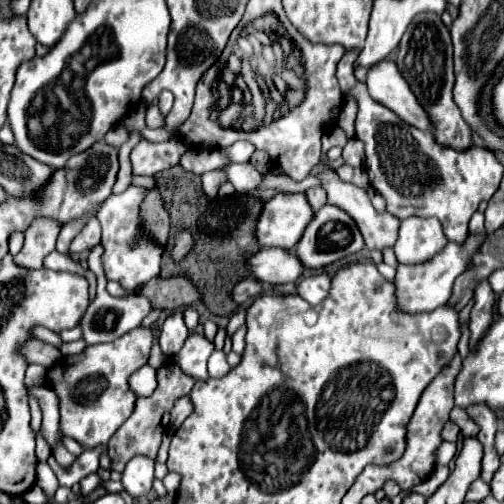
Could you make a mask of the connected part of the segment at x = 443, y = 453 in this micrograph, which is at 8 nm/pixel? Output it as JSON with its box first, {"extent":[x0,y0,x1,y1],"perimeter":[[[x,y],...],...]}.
{"extent":[437,441,456,465],"perimeter":[[[444,441],[443,445],[439,447],[439,451],[437,451],[437,463],[443,463],[443,465],[447,465],[447,463],[449,463],[449,461],[456,456],[456,454],[456,443]]]}

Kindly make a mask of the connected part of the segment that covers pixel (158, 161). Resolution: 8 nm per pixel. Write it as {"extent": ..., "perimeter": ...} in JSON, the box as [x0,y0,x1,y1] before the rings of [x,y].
{"extent":[131,137,185,175],"perimeter":[[[171,137],[165,143],[153,143],[143,139],[131,151],[133,175],[157,175],[161,171],[167,171],[179,163],[179,157],[183,153],[185,145],[179,141],[179,137]]]}

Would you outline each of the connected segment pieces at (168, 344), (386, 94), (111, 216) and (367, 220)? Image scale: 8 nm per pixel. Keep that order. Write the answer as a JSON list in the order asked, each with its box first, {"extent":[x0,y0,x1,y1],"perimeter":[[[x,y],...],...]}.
[{"extent":[159,311,189,357],"perimeter":[[[175,311],[165,319],[165,323],[161,327],[159,345],[167,357],[173,357],[175,353],[179,353],[179,349],[183,347],[187,337],[189,337],[189,329],[183,321],[183,313]]]},{"extent":[367,61,433,131],"perimeter":[[[381,61],[373,65],[367,71],[367,87],[375,101],[389,107],[405,123],[411,123],[421,131],[433,129],[431,119],[427,117],[427,113],[423,113],[423,107],[419,107],[415,93],[411,93],[411,87],[407,85],[407,81],[403,81],[403,75],[399,73],[395,63]]]},{"extent":[97,185,163,289],"perimeter":[[[131,185],[121,195],[109,195],[103,203],[97,219],[103,227],[103,269],[109,281],[121,283],[125,289],[137,289],[149,279],[159,275],[163,247],[153,239],[153,235],[141,223],[141,203],[147,197],[145,187]]]},{"extent":[319,171,401,251],"perimeter":[[[323,171],[323,173],[319,175],[319,179],[323,181],[323,189],[327,191],[329,203],[341,207],[345,213],[349,213],[349,215],[355,219],[357,227],[361,229],[361,233],[363,233],[363,237],[365,237],[365,247],[367,247],[367,249],[371,249],[371,251],[373,251],[373,249],[383,251],[383,249],[387,249],[387,247],[393,249],[395,237],[399,237],[399,221],[401,221],[401,219],[391,217],[391,213],[387,213],[387,211],[377,211],[377,209],[373,207],[371,199],[369,199],[367,191],[363,191],[363,189],[351,185],[351,183],[341,181],[341,179],[335,175],[335,171]]]}]

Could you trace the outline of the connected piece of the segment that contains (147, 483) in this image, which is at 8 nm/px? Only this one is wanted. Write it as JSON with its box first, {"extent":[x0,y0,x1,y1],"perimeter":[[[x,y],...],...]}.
{"extent":[121,457,155,497],"perimeter":[[[133,457],[125,465],[121,483],[131,497],[143,497],[151,491],[151,485],[155,479],[153,477],[153,465],[155,465],[155,461],[149,457]]]}

